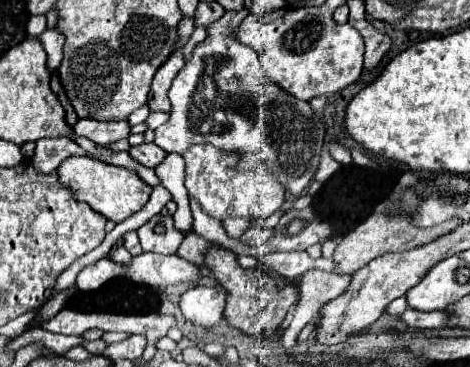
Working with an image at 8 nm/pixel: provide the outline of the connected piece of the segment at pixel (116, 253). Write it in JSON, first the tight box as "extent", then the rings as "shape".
{"extent":[110,246,132,265],"shape":[[[119,246],[110,249],[110,255],[112,259],[120,264],[129,265],[131,263],[132,255],[124,248],[124,246]]]}

